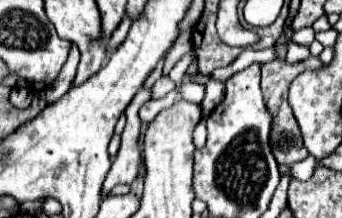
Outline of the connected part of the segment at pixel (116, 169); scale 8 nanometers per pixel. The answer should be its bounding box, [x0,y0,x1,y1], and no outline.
[102,89,151,197]

